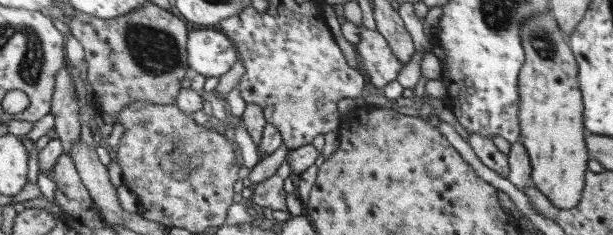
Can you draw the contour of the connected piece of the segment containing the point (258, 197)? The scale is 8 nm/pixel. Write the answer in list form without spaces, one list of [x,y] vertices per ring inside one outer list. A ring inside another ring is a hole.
[[[283,161],[281,166],[275,172],[275,175],[269,177],[261,183],[257,183],[248,204],[243,206],[267,206],[275,211],[288,211],[286,206],[286,192],[283,190],[283,182],[285,178],[289,178],[292,173],[291,165],[287,161]]]

